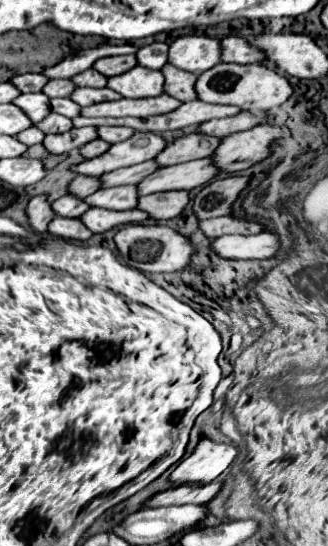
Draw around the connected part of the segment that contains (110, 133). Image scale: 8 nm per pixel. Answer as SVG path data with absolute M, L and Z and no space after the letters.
M100 126L98 128L98 136L110 144L116 144L120 140L128 140L130 136L134 136L134 130L132 128L106 128L106 126Z

